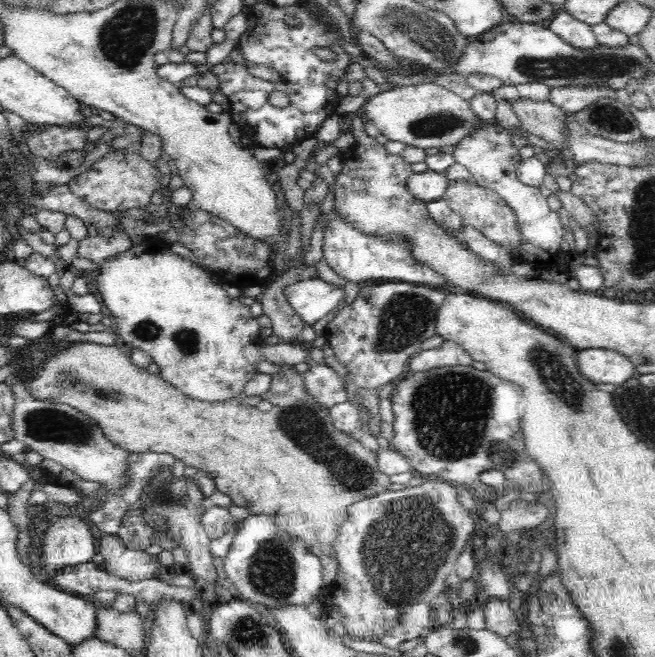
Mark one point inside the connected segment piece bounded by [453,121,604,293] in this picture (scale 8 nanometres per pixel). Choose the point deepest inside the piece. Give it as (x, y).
(491, 157)

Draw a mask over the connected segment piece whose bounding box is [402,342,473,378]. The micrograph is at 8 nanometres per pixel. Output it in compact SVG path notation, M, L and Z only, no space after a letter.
M443 342L440 347L430 350L420 350L407 364L407 370L402 377L412 378L416 374L450 366L470 366L473 360L457 345Z

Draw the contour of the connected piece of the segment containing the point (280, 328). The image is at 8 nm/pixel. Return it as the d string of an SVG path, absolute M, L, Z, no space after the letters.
M300 266L278 278L270 288L264 288L261 292L263 296L261 304L263 314L270 317L272 321L273 334L280 342L290 344L298 343L305 323L302 318L287 304L284 290L293 283L300 282L304 278L313 278L319 272L313 266Z

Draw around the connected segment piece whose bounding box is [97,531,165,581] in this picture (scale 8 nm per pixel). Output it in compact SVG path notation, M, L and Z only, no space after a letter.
M98 532L98 553L104 557L104 569L120 578L133 581L161 578L165 567L160 563L158 556L150 556L144 550L130 550L118 535Z

